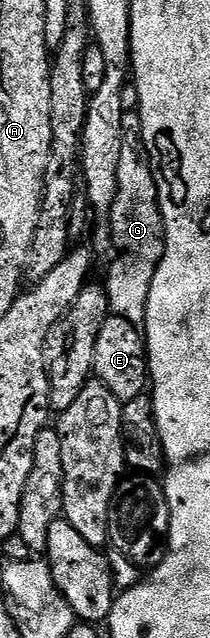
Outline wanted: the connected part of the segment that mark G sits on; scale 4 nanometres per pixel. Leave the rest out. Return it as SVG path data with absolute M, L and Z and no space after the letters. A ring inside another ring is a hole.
M140 150L137 151L125 151L119 161L117 198L107 220L116 257L109 269L105 288L110 314L125 318L134 326L142 328L145 324L151 283L165 255L165 222L162 220L157 182L154 180L149 158Z

